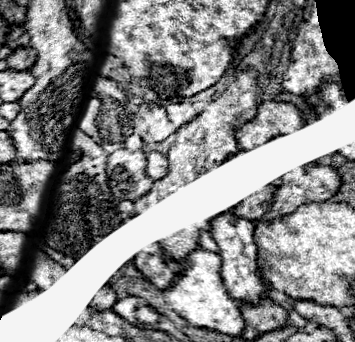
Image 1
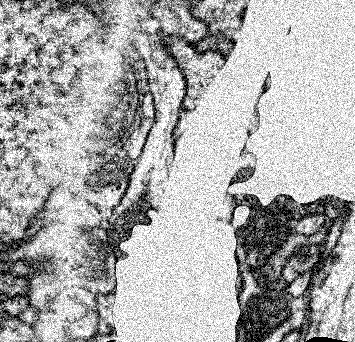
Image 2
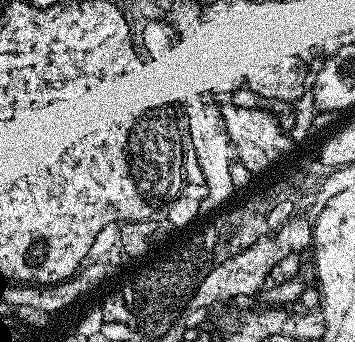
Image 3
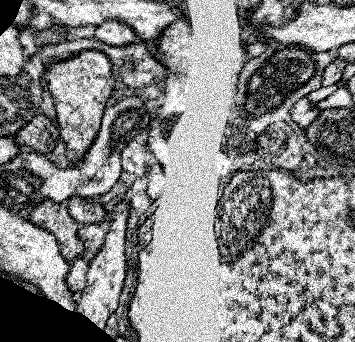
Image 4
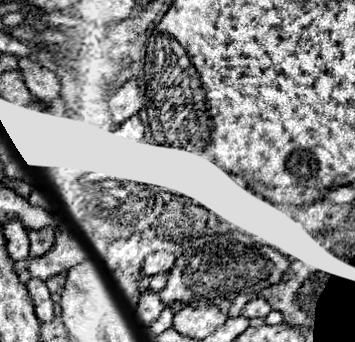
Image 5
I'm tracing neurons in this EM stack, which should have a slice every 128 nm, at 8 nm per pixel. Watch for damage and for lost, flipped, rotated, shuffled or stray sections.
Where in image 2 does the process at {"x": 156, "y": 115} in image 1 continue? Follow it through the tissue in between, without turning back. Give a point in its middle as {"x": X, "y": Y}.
{"x": 136, "y": 144}

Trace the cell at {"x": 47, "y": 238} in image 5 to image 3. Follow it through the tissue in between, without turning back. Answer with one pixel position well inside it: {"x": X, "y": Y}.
{"x": 284, "y": 271}

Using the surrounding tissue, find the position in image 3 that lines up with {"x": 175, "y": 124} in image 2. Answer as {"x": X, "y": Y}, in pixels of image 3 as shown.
{"x": 224, "y": 188}

